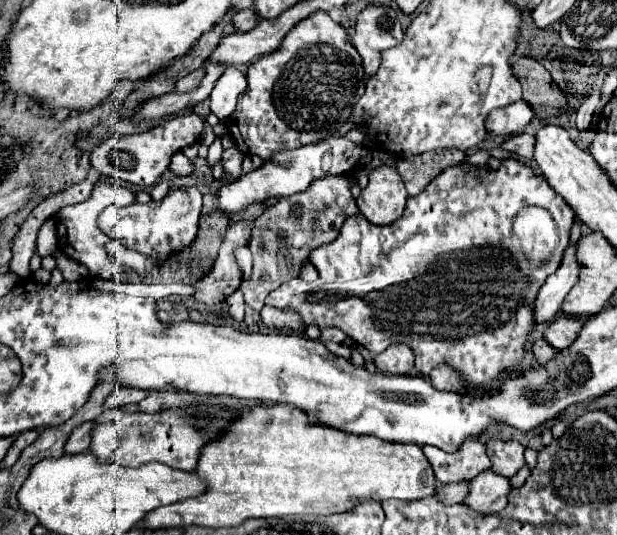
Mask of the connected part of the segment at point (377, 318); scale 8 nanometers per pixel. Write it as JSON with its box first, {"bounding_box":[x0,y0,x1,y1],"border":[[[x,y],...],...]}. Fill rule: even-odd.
{"bounding_box":[265,157,575,391],"border":[[[509,157],[497,171],[475,165],[453,165],[439,173],[423,193],[409,197],[405,213],[387,227],[371,225],[361,213],[347,217],[339,237],[312,250],[309,255],[319,279],[309,283],[295,277],[269,293],[265,303],[281,309],[295,309],[305,325],[315,323],[319,329],[337,327],[375,355],[383,353],[391,343],[407,343],[417,357],[417,365],[423,365],[425,377],[437,365],[451,365],[455,371],[463,373],[467,385],[483,391],[491,381],[499,379],[501,371],[509,371],[523,361],[523,345],[533,331],[533,301],[541,283],[563,259],[573,219],[575,213],[567,209],[565,199],[525,161]],[[531,205],[547,209],[559,227],[559,245],[551,257],[539,265],[525,265],[523,259],[517,259],[517,253],[507,247],[515,215]],[[351,235],[355,235],[355,257]]]}

